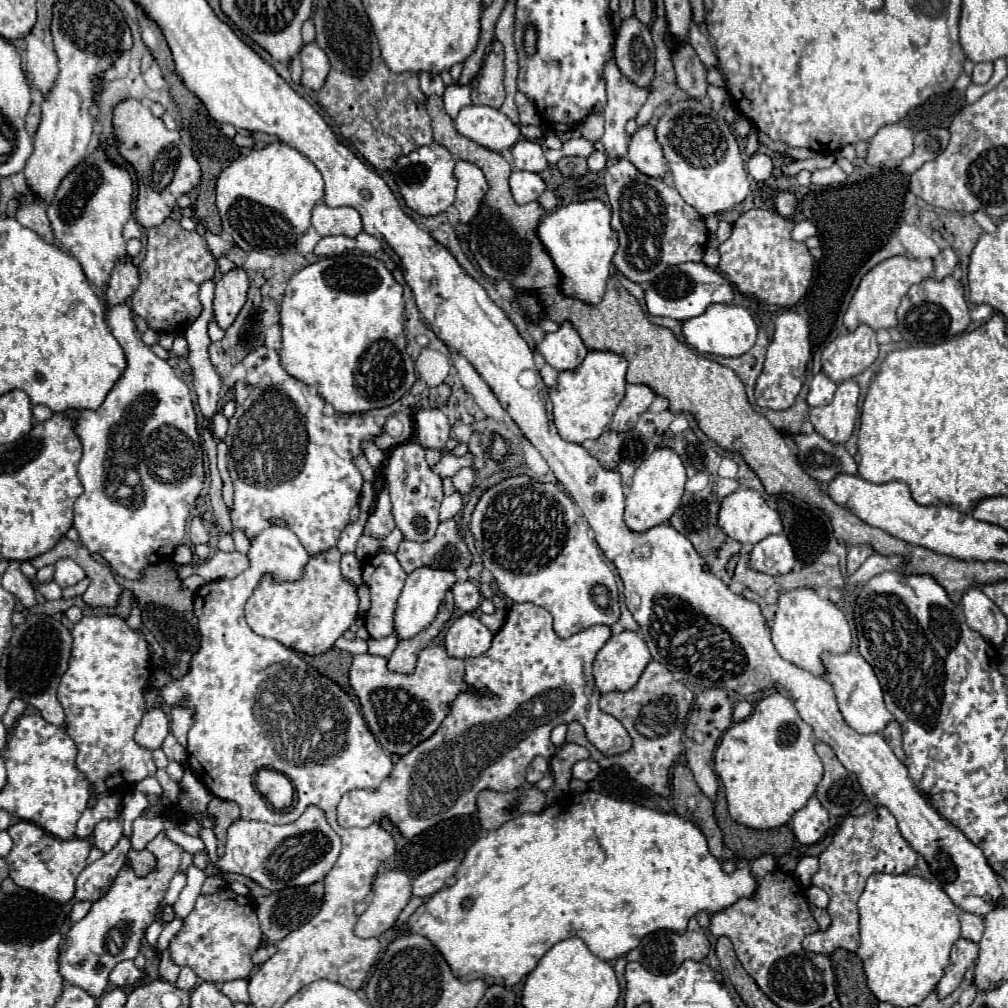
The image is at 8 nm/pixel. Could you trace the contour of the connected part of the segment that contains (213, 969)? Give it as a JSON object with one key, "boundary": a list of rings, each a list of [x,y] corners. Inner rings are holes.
{"boundary":[[[228,886],[214,894],[202,894],[194,910],[184,918],[180,932],[172,938],[168,950],[176,966],[192,968],[206,982],[228,982],[248,978],[254,970],[250,954],[260,944],[260,924],[248,896],[236,896]]]}

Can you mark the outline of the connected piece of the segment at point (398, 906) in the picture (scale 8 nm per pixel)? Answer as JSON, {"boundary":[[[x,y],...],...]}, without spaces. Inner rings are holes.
{"boundary":[[[400,870],[378,874],[372,884],[372,898],[362,916],[354,926],[354,934],[360,938],[376,938],[390,930],[402,908],[410,900],[410,878]]]}

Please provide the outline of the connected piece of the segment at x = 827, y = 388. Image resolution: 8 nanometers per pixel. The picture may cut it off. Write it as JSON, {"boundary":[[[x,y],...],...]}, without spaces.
{"boundary":[[[824,372],[814,374],[812,384],[810,384],[810,392],[808,392],[808,406],[820,406],[820,404],[828,404],[828,400],[832,400],[834,392],[836,392],[836,382],[832,382]]]}

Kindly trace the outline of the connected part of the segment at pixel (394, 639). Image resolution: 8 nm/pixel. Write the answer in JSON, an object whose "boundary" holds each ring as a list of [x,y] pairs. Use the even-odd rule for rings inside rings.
{"boundary":[[[396,632],[390,634],[390,636],[386,636],[386,638],[380,638],[380,640],[372,640],[372,638],[370,638],[370,640],[368,640],[368,652],[388,658],[388,656],[394,652],[396,644],[398,644],[398,634],[396,634]]]}

